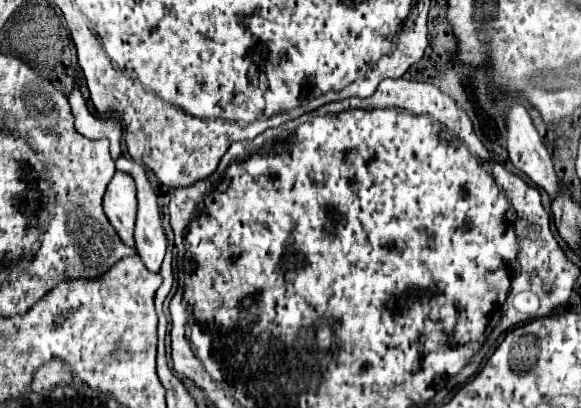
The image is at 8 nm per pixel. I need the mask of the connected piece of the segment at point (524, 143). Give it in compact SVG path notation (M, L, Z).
M512 103L510 109L506 111L506 149L508 149L508 157L510 157L512 165L518 167L522 173L526 173L538 187L542 187L554 199L556 191L558 191L558 175L556 175L552 159L528 115L528 109L520 103Z

